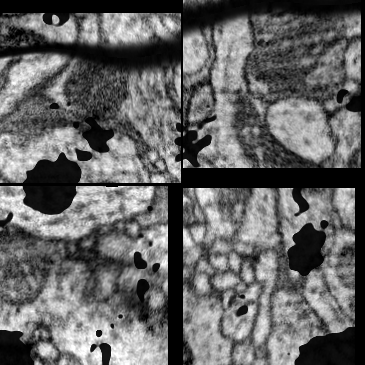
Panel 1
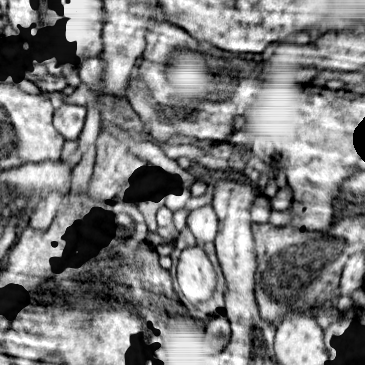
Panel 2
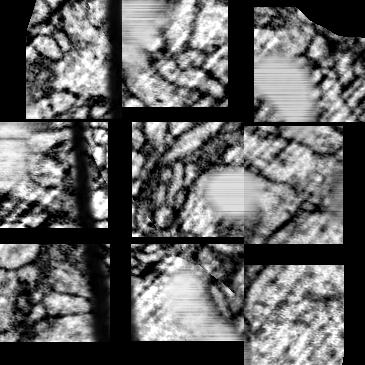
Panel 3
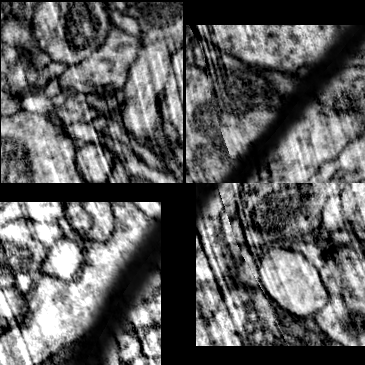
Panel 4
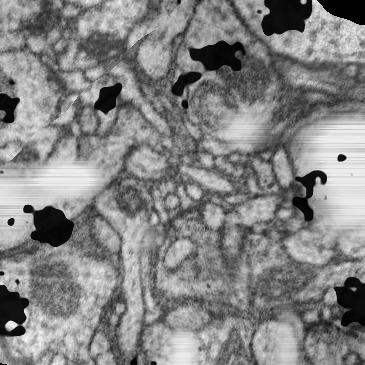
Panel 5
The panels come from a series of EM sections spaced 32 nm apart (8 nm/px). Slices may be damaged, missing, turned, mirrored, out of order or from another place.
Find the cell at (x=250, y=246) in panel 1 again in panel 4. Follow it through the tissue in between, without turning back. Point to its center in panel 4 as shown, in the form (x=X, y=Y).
(x=106, y=72)

